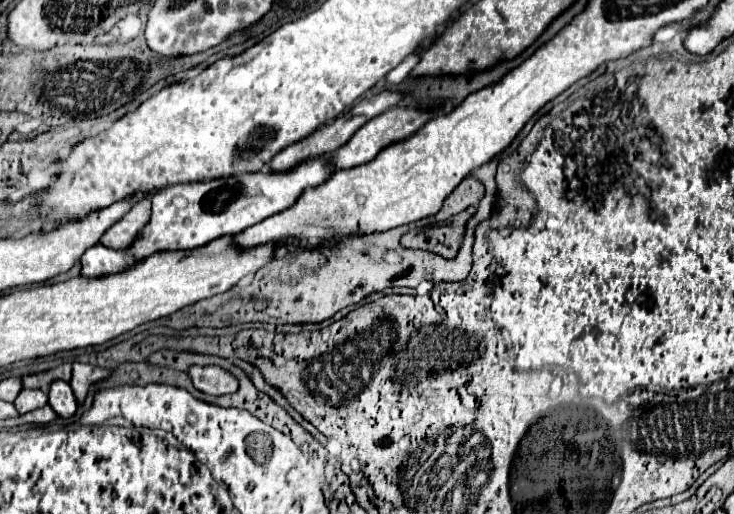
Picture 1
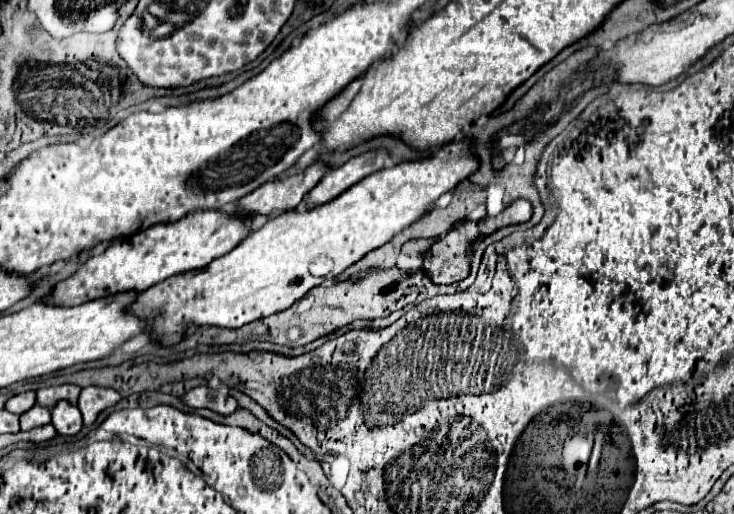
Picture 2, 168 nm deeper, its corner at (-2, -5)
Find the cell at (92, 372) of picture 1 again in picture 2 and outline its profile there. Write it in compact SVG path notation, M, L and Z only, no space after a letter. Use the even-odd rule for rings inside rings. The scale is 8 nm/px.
M98 386L84 388L80 394L80 400L78 400L78 408L84 416L84 424L86 426L94 424L102 410L116 406L120 400L122 400L122 396L112 388L98 388Z

